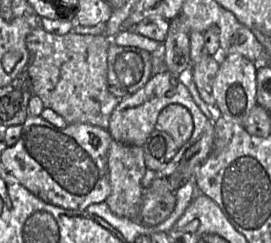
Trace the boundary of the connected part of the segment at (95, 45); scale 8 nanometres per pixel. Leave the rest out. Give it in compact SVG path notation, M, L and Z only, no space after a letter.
M41 26L26 37L29 62L26 71L29 74L34 96L39 97L44 108L51 109L62 116L68 124L87 124L107 129L109 119L120 103L120 99L111 94L107 85L107 55L112 39L104 35L85 35L69 32L55 35Z

